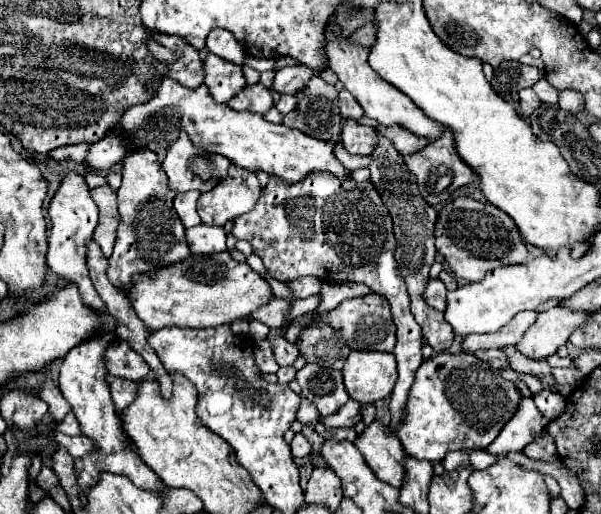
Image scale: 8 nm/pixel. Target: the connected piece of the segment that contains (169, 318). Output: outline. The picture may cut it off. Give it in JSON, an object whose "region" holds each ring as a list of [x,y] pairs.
{"region":[[[229,251],[217,255],[191,255],[181,263],[135,277],[129,293],[131,305],[149,329],[177,327],[217,327],[235,319],[245,319],[273,297],[269,281],[247,263],[235,261]]]}

